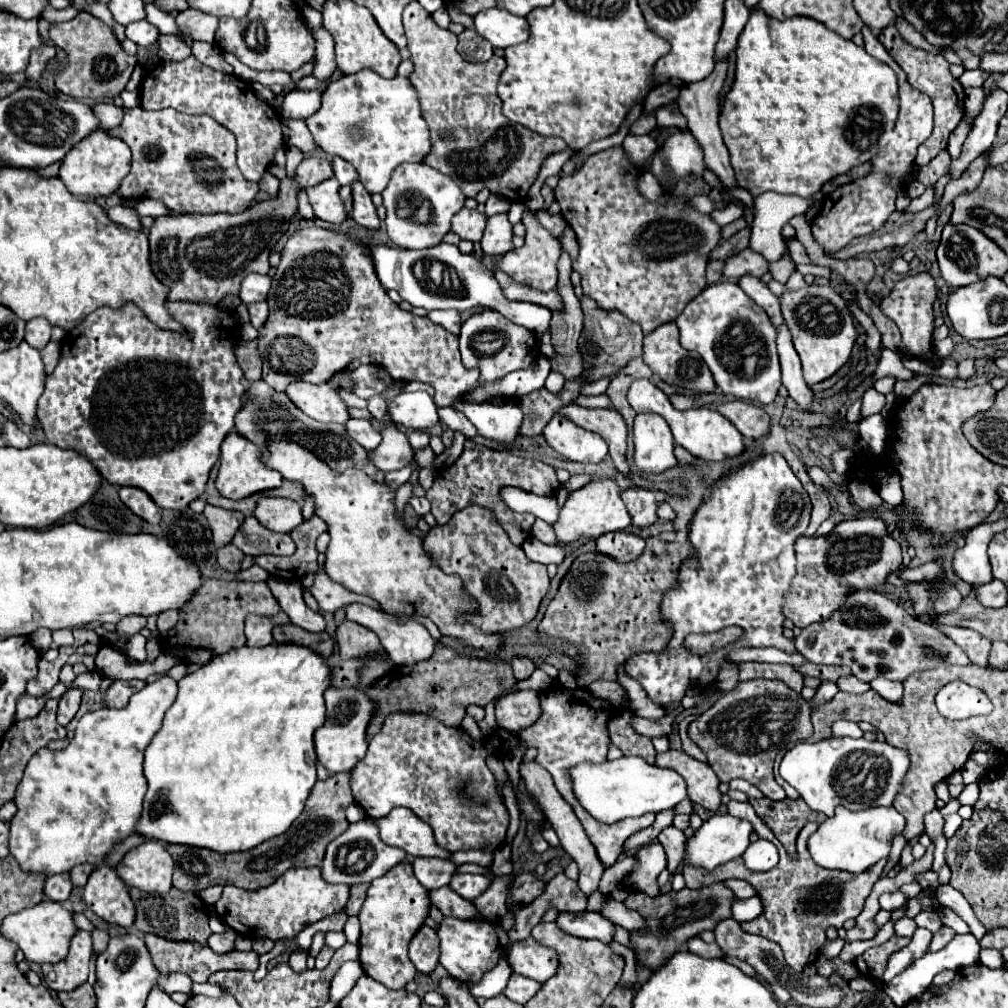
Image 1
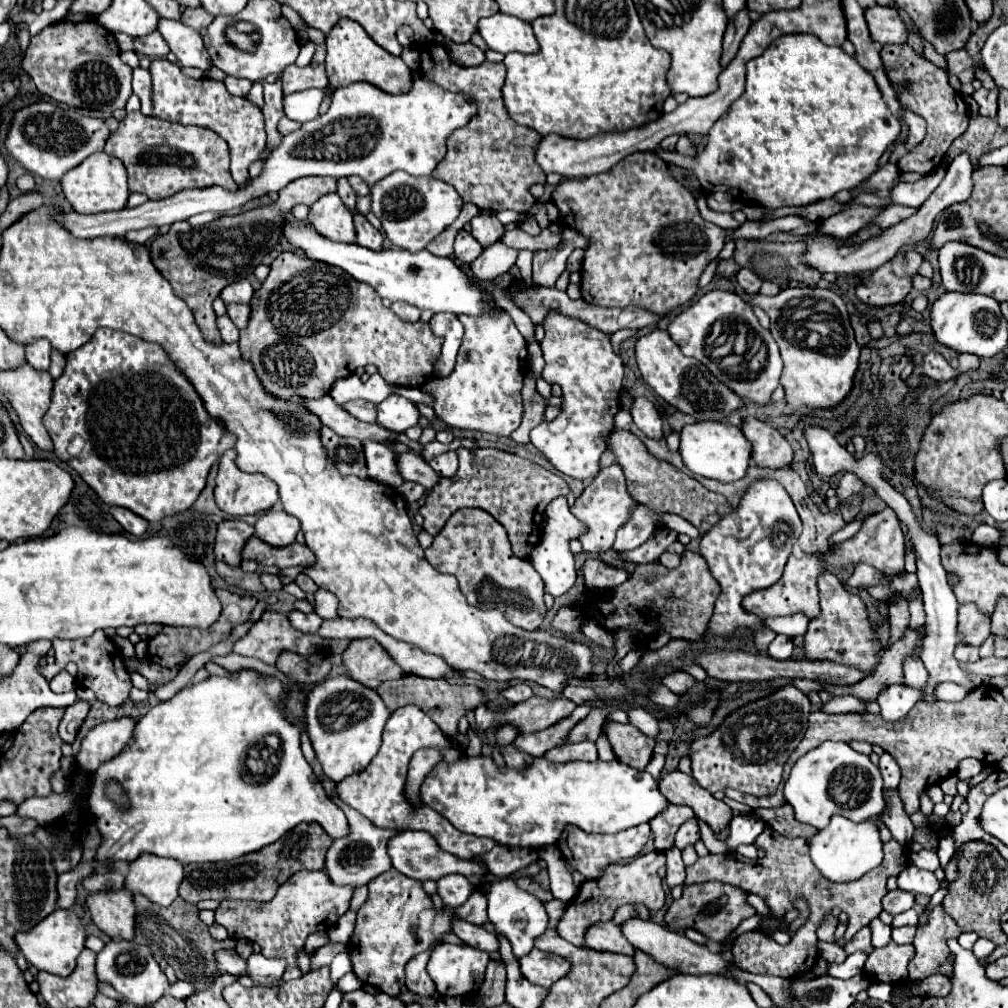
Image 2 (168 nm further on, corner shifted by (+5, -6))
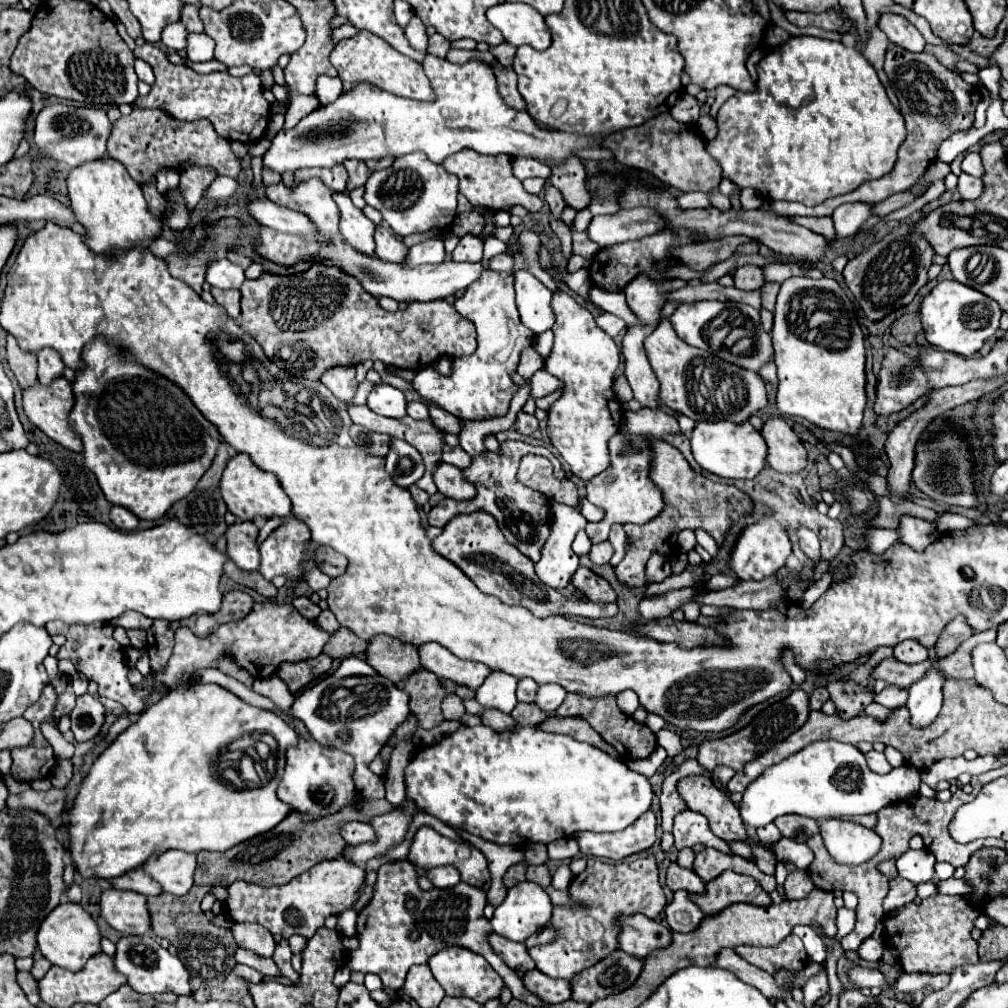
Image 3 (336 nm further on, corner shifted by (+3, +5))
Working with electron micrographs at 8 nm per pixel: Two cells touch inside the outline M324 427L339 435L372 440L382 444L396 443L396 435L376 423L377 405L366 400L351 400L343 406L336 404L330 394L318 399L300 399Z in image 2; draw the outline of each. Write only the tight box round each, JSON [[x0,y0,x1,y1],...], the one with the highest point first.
[[300,394,396,444],[342,399,377,423]]

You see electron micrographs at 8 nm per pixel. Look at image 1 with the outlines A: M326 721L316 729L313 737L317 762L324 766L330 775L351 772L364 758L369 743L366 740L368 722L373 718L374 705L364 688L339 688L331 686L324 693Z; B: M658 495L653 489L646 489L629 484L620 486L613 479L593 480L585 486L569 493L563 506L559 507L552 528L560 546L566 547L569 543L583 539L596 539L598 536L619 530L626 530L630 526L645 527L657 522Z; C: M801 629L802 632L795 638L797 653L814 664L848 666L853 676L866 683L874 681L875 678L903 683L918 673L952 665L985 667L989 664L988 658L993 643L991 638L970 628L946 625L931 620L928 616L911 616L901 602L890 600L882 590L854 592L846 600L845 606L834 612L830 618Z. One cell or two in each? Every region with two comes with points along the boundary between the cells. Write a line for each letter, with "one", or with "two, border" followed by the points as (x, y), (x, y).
A: one
B: two, border (620, 486), (618, 492), (631, 517), (632, 524)
C: two, border (934, 620), (932, 623), (965, 653), (971, 664)

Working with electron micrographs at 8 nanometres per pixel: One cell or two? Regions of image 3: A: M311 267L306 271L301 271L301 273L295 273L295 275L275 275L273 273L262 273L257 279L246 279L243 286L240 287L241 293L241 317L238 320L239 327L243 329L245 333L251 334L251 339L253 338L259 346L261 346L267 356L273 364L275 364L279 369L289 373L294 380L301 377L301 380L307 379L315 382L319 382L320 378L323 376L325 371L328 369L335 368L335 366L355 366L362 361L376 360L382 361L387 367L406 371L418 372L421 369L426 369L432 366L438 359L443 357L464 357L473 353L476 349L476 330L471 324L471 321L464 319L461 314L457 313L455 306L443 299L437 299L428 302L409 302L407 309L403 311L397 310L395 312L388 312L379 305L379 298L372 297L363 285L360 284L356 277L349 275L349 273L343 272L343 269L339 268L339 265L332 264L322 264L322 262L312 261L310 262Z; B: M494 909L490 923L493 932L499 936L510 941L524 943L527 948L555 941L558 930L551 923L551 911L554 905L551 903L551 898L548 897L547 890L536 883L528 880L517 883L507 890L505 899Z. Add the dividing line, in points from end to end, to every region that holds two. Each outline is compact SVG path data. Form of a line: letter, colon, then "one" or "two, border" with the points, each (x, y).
A: one
B: two, border (550, 923), (533, 932), (524, 942)

